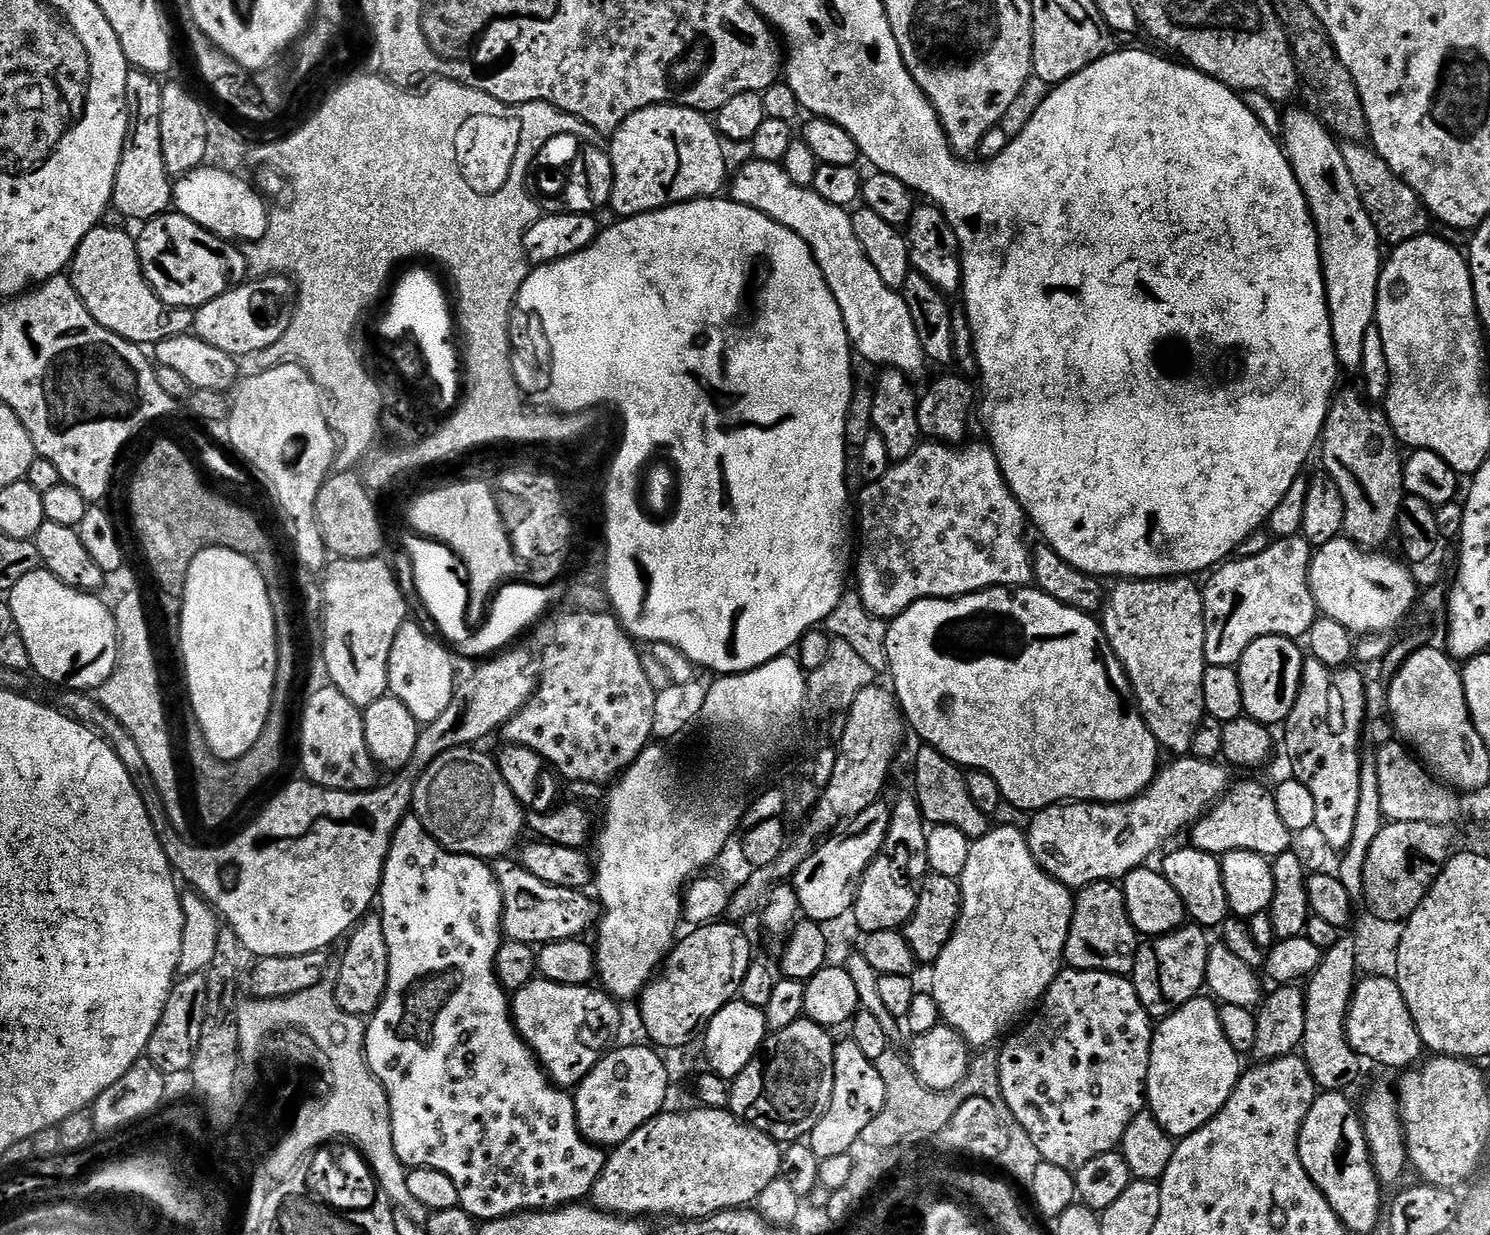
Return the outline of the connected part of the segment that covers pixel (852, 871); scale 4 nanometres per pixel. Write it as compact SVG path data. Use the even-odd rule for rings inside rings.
M887 803L871 804L843 829L844 836L838 837L837 840L828 838L817 843L809 852L806 862L798 866L790 883L798 894L801 913L807 919L822 925L828 919L839 918L846 911L852 910L870 862L874 862L874 858L885 851L891 812L892 809Z

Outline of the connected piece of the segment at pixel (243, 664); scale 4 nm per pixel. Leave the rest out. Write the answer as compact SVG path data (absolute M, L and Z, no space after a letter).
M207 548L190 562L190 570L186 578L186 586L182 603L180 604L180 630L178 633L180 639L180 652L184 655L184 676L188 679L188 696L192 699L192 712L195 723L199 724L204 741L208 743L208 748L220 760L237 760L258 742L262 730L268 721L268 715L272 709L272 691L276 689L276 619L274 610L270 606L270 594L266 582L260 573L260 567L253 561L252 557L243 551L231 548Z

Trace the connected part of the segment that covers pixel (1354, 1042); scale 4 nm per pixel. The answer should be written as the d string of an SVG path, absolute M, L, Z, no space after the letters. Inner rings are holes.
M1365 975L1352 993L1350 1012L1353 1017L1360 1016L1360 1020L1352 1018L1348 1022L1348 1041L1357 1056L1365 1061L1373 1060L1384 1068L1399 1070L1407 1070L1421 1059L1420 1052L1425 1051L1425 1046L1414 1026L1414 1018L1410 1018L1406 998L1402 998L1402 990L1395 980Z

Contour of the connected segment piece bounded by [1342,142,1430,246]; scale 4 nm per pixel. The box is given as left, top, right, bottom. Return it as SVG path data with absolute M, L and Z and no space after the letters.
M1360 142L1345 143L1342 151L1346 170L1350 170L1350 178L1354 178L1354 190L1358 190L1358 198L1366 214L1370 214L1370 222L1374 222L1374 230L1381 242L1388 246L1405 244L1415 236L1425 235L1429 231L1428 209L1424 207L1418 194L1414 194L1414 190L1410 190L1410 186L1402 182L1402 178L1398 178L1398 174L1394 174L1390 166L1386 166L1382 157Z

